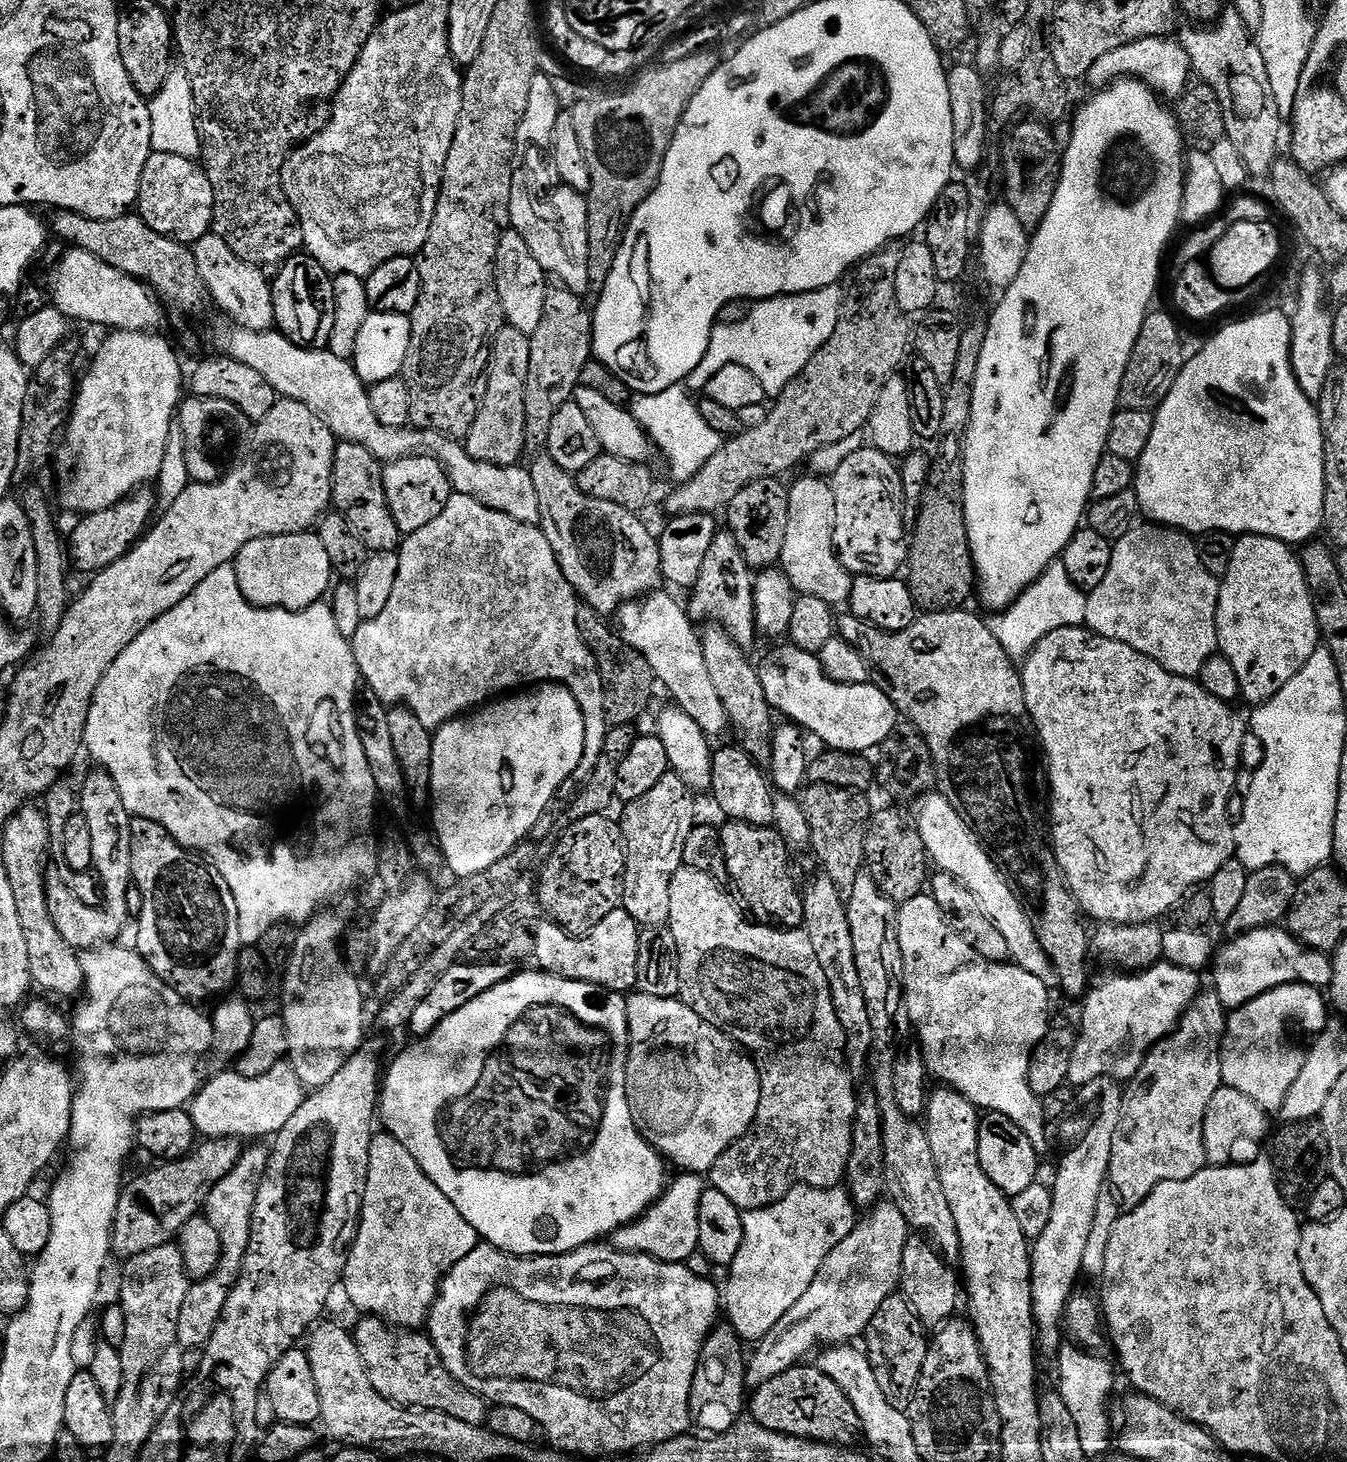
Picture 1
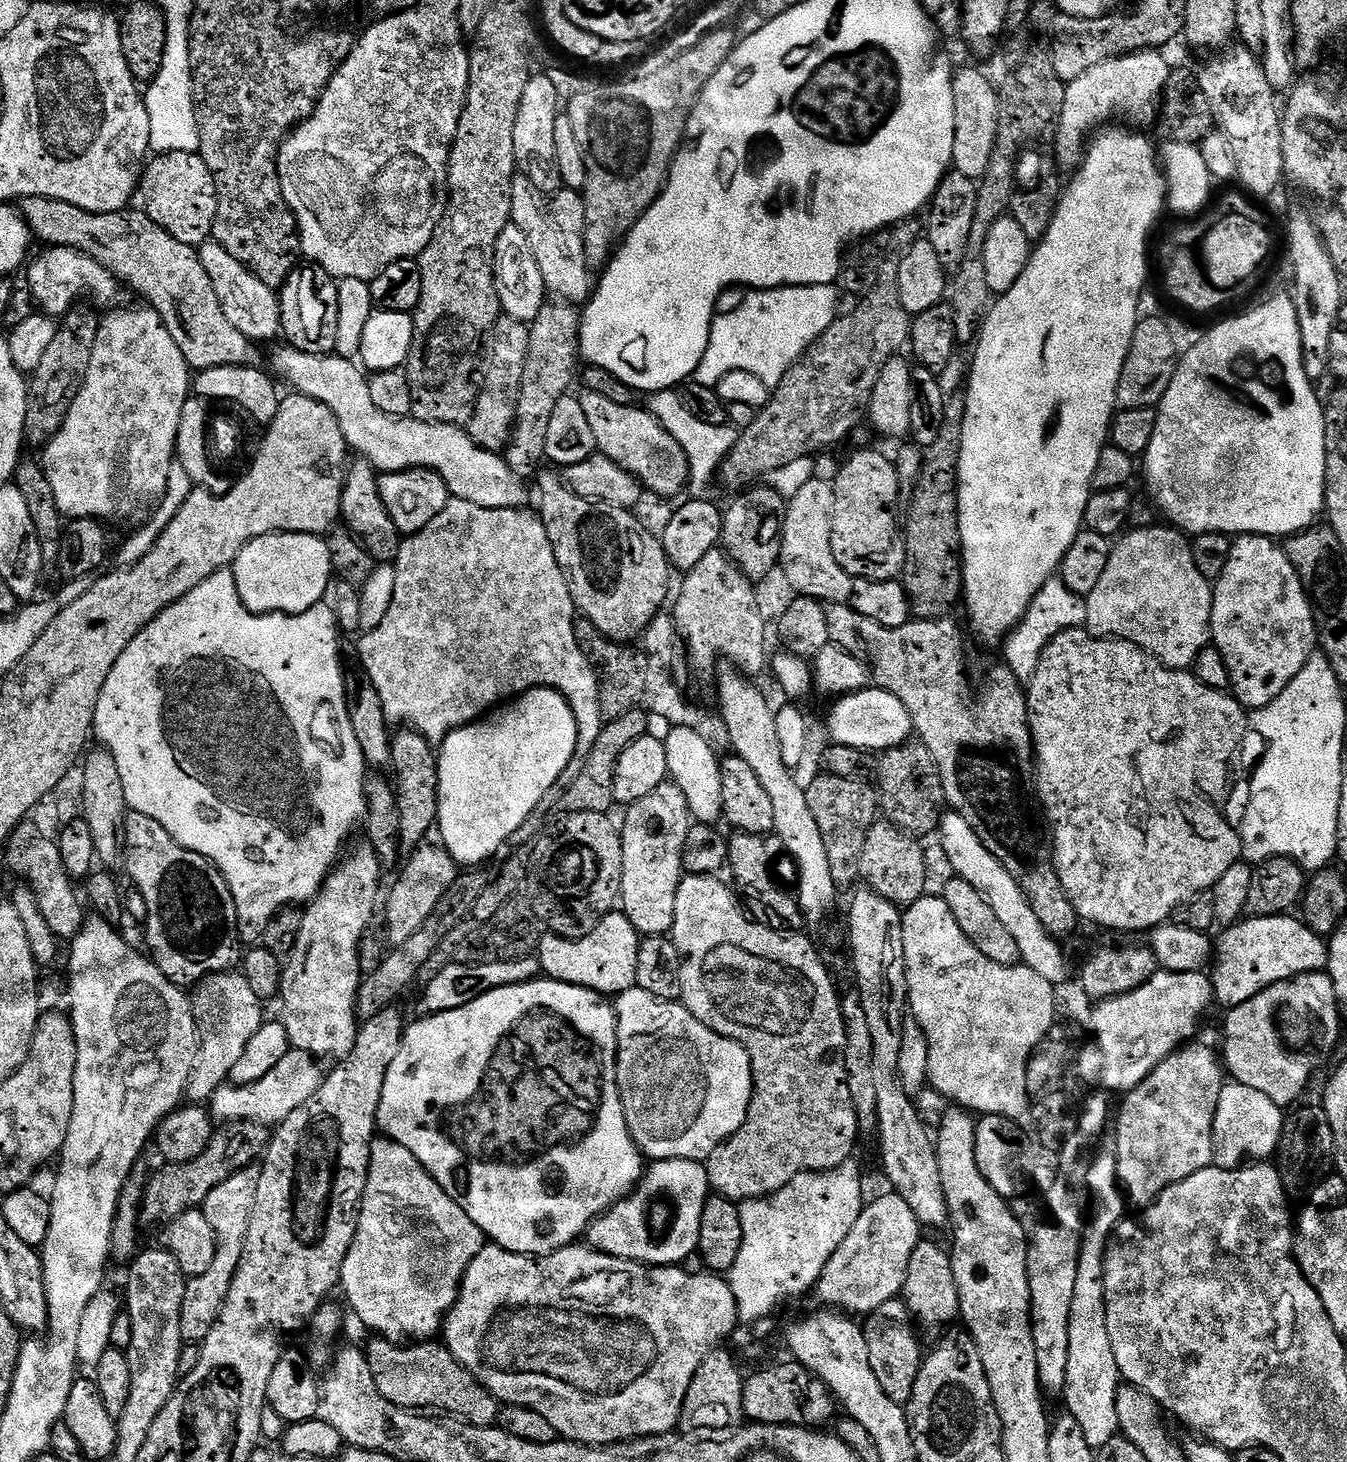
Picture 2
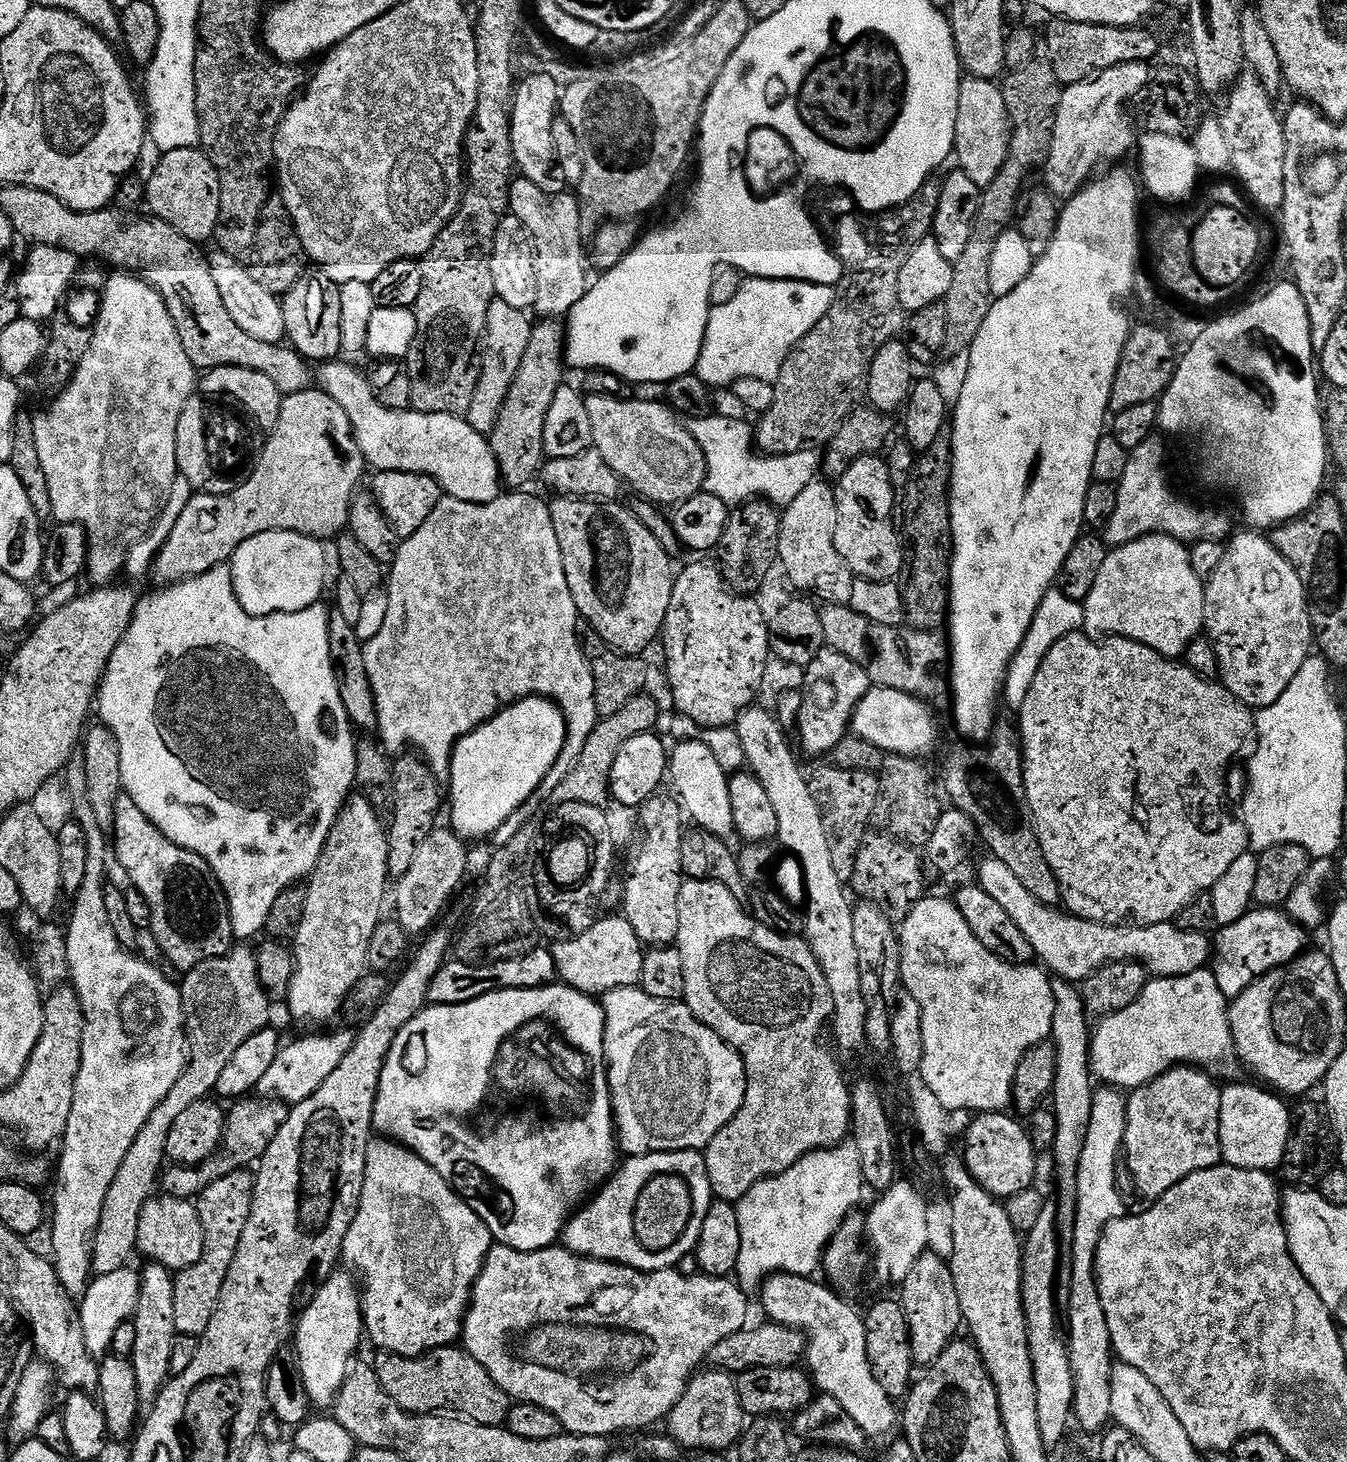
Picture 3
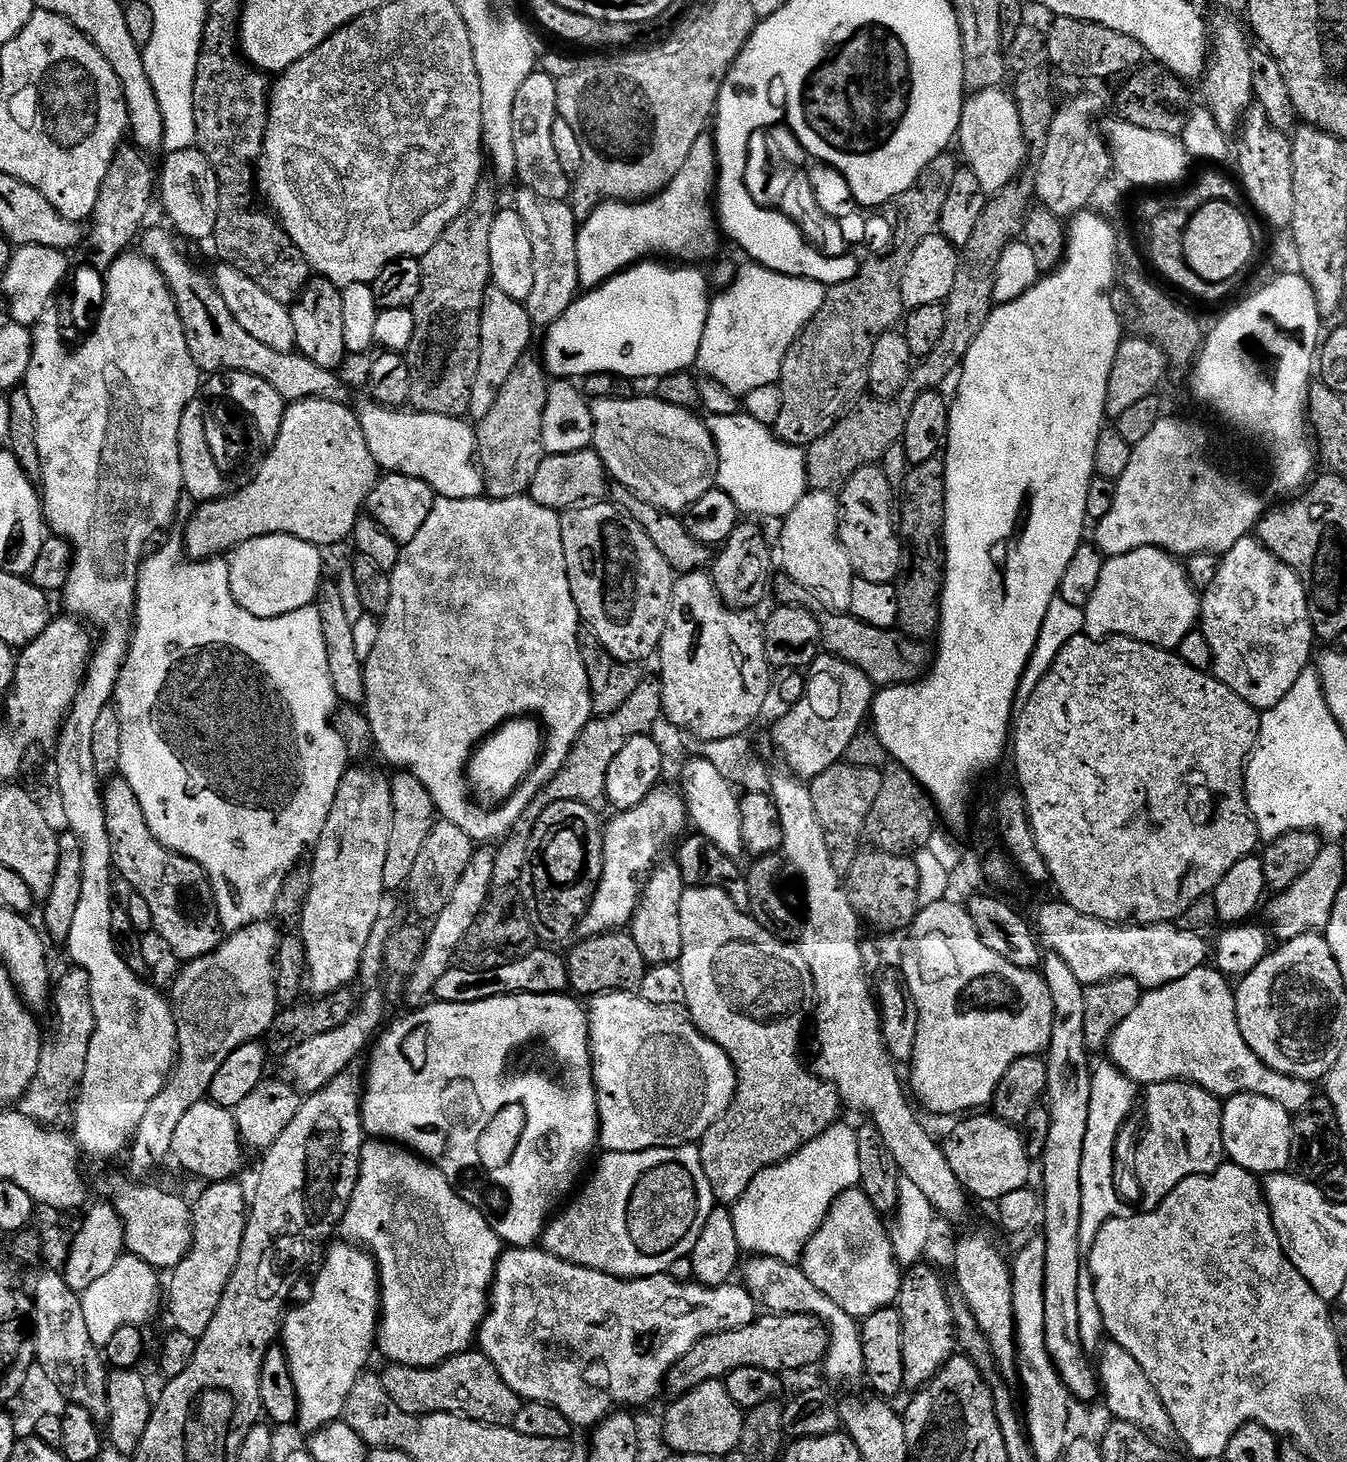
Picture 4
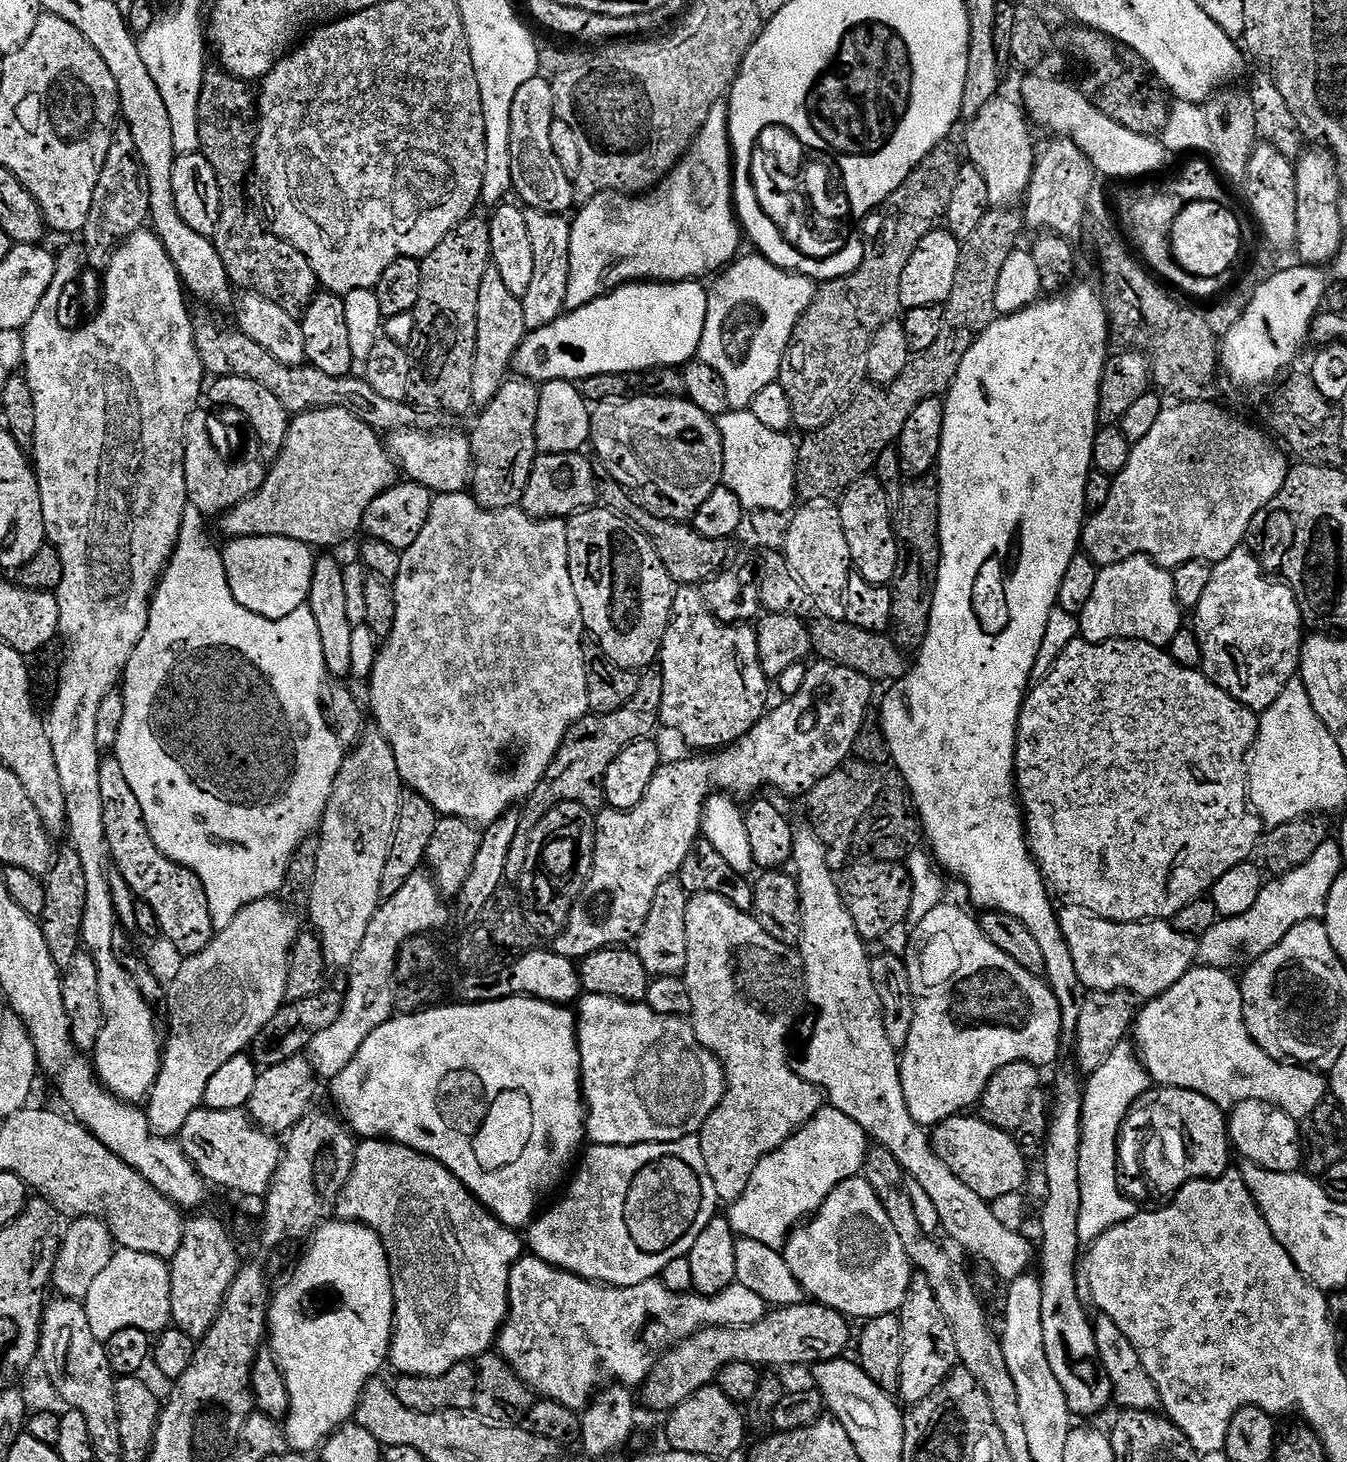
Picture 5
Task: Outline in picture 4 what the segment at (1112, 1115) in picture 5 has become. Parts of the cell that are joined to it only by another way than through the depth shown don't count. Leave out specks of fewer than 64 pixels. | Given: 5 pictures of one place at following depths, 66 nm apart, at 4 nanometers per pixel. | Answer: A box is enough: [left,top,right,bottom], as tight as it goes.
[1080,1062,1138,1249]

